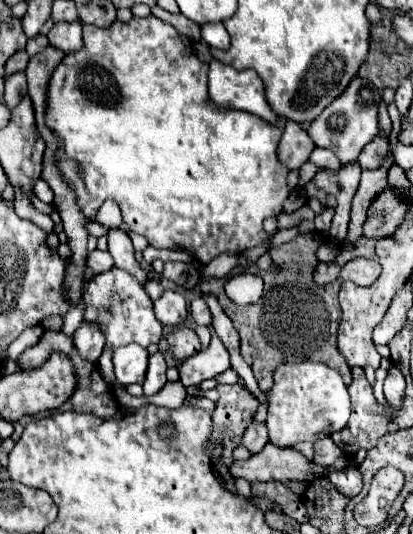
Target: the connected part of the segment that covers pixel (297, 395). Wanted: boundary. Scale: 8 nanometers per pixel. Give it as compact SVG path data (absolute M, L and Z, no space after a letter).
M306 360L298 364L280 364L274 372L274 386L268 392L268 400L266 428L270 442L282 448L330 436L332 432L342 430L350 416L350 396L342 374L322 362Z

